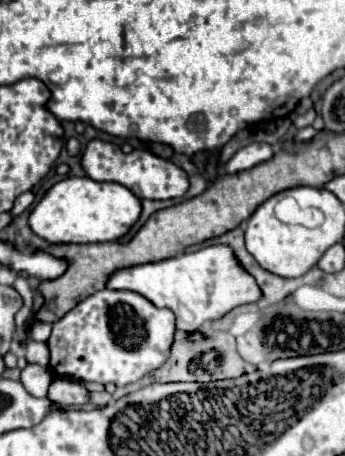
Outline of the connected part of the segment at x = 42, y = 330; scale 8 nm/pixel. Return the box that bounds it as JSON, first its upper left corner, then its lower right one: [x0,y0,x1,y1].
[29,322,51,342]

